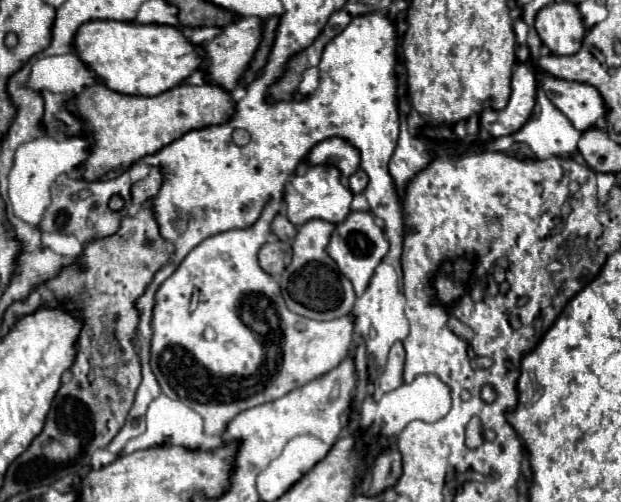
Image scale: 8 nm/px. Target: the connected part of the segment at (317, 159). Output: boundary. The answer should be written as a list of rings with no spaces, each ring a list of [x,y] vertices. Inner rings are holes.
[[[329,138],[311,148],[307,154],[307,164],[335,166],[341,172],[343,180],[347,180],[359,168],[359,152],[341,138]]]

